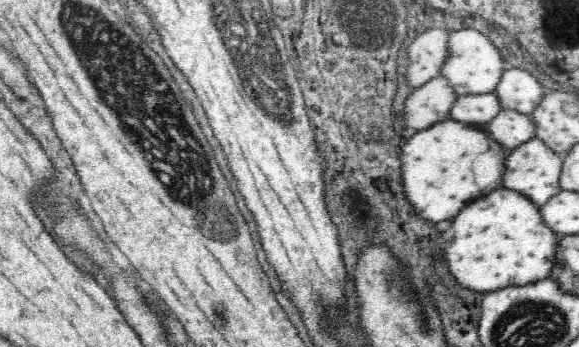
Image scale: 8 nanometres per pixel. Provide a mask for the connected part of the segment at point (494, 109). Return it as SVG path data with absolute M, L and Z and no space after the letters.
M497 93L459 95L451 110L451 118L471 125L486 127L502 109L503 105L501 105Z

